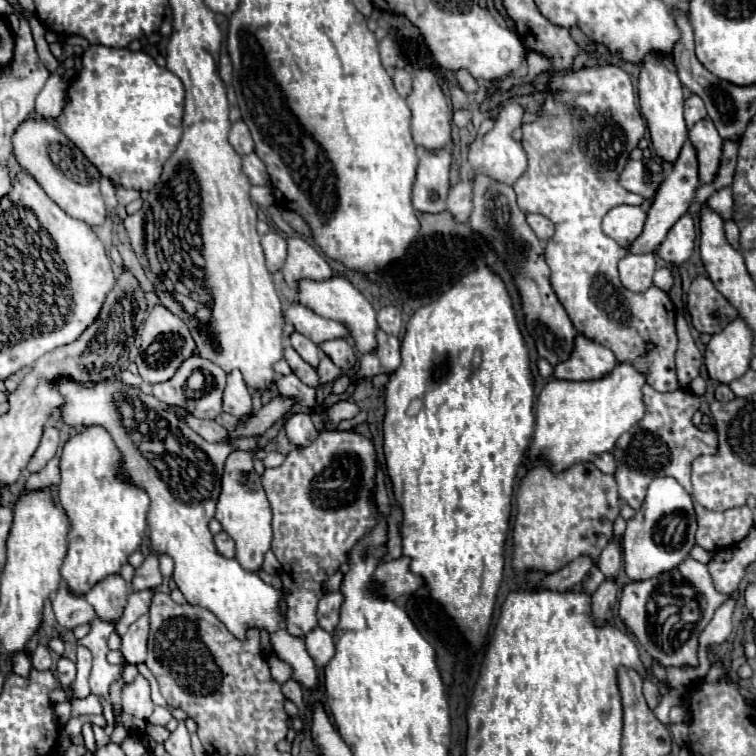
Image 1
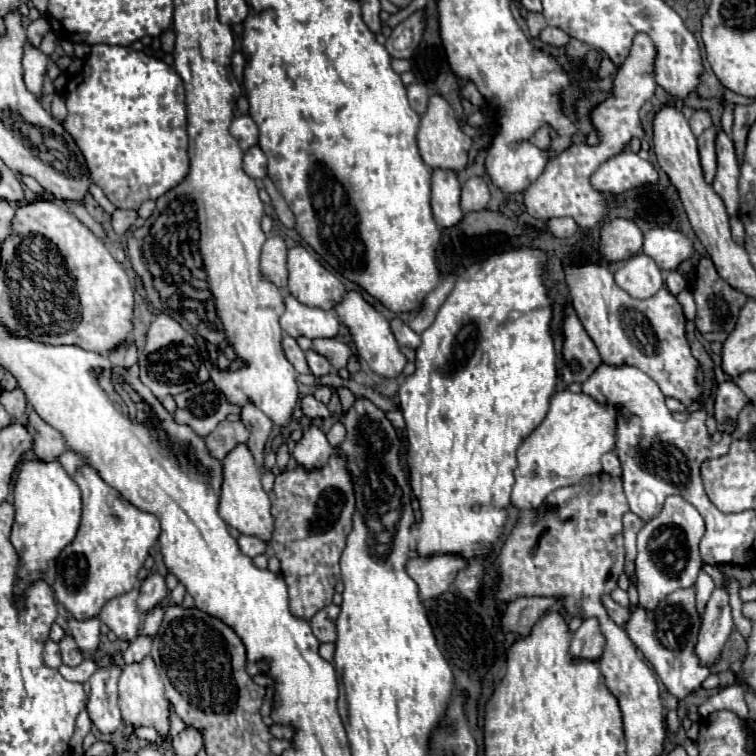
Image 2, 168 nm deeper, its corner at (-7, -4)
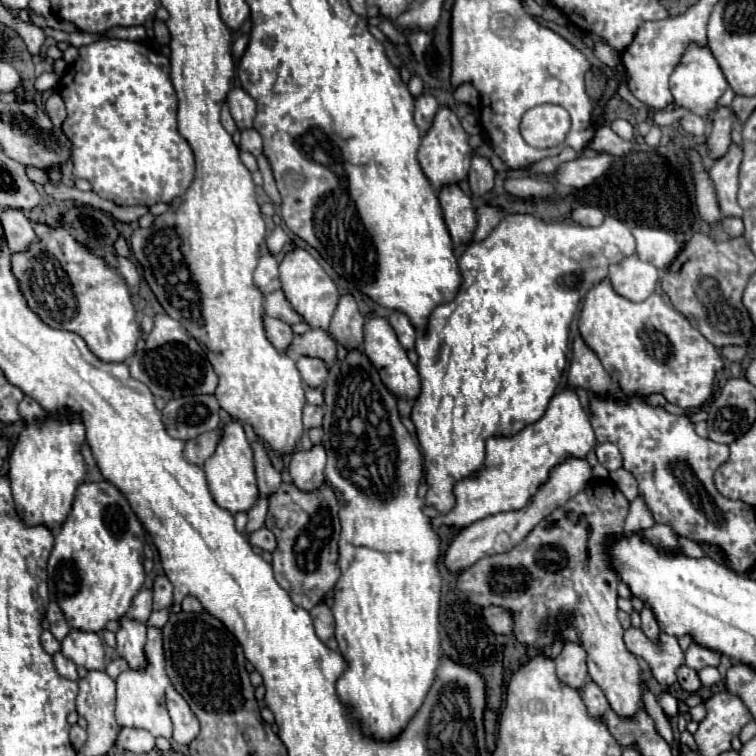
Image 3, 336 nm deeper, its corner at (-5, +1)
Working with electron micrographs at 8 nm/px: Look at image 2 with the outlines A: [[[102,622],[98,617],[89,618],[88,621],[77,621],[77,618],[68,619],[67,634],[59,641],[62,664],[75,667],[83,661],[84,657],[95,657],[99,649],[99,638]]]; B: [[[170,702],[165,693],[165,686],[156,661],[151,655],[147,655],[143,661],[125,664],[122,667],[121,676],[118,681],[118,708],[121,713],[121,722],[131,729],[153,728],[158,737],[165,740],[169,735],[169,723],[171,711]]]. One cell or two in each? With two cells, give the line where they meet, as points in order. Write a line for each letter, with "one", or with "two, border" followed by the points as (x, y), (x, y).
A: two, border (67, 633), (76, 642), (76, 646), (86, 655)
B: one

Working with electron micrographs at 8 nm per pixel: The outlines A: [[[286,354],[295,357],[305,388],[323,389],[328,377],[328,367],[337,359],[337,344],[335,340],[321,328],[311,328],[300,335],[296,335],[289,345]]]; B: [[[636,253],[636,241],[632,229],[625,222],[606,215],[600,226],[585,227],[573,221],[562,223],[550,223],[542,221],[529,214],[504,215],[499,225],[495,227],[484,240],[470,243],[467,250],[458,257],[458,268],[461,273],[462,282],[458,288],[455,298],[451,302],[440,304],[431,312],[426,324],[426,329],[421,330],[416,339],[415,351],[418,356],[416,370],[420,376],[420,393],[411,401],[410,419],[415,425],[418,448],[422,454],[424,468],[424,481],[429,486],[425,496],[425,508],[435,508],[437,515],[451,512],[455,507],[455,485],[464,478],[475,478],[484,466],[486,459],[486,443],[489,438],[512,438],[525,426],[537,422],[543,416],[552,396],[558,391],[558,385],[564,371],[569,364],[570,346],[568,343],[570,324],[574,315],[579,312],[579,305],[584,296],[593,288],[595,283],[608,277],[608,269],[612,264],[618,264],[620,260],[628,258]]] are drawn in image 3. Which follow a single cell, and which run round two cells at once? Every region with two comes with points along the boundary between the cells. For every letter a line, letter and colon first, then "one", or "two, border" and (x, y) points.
A: two, border (294, 356), (304, 354), (319, 357), (328, 366)
B: one

